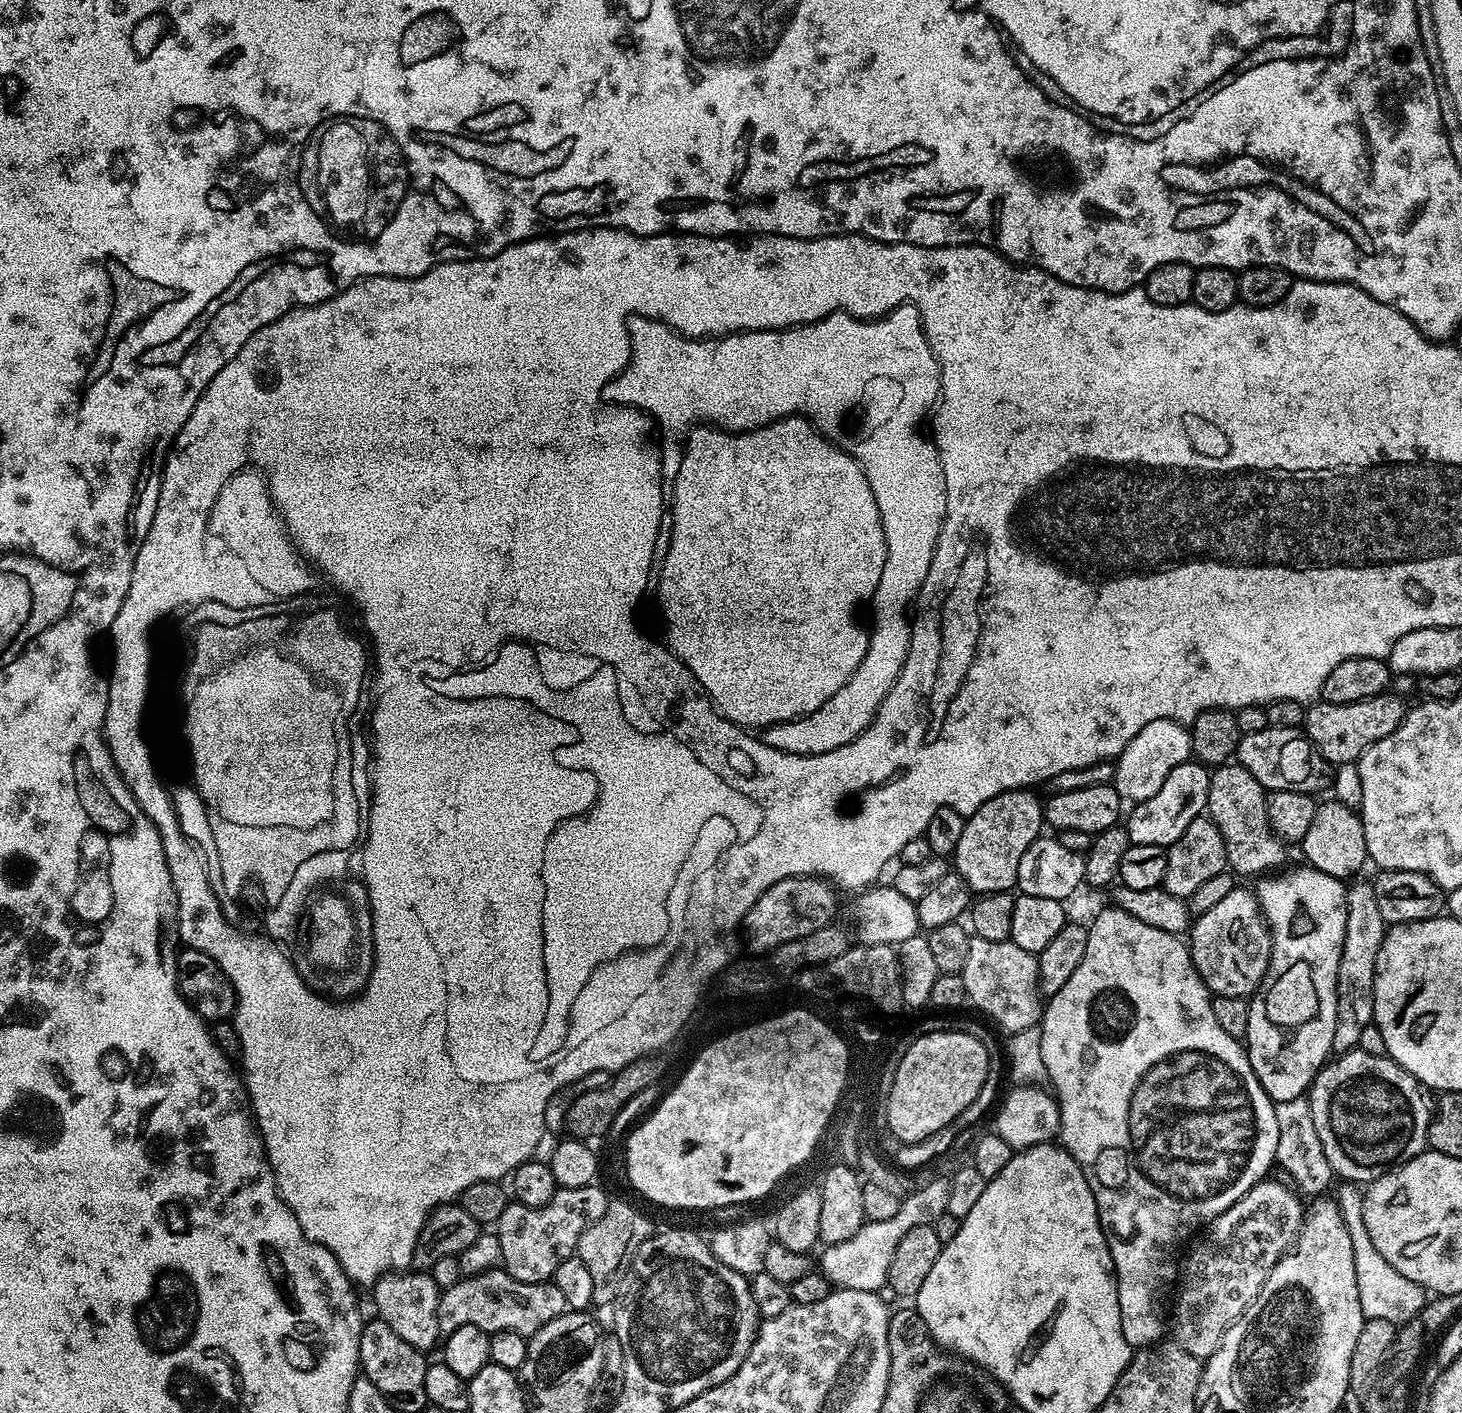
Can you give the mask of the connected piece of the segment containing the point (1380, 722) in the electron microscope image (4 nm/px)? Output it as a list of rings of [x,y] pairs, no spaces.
[[[1385,690],[1374,698],[1349,704],[1313,703],[1304,717],[1303,731],[1329,765],[1355,765],[1360,755],[1370,746],[1374,746],[1374,742],[1386,738],[1386,734],[1394,734],[1394,730],[1400,728],[1400,723],[1410,711],[1409,705],[1404,705],[1402,697],[1391,696],[1390,693],[1391,691]]]

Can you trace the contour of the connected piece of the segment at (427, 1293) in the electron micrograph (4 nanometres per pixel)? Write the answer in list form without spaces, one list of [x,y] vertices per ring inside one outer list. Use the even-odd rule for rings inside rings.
[[[393,1270],[381,1276],[371,1289],[372,1300],[376,1303],[375,1315],[398,1334],[398,1338],[410,1342],[410,1346],[421,1350],[429,1350],[441,1339],[442,1333],[438,1326],[438,1302],[442,1289],[424,1270]]]

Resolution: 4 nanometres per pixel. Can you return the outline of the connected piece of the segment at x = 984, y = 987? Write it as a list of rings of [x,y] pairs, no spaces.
[[[975,938],[970,942],[970,955],[966,957],[966,966],[962,973],[964,978],[964,985],[966,986],[966,994],[970,1004],[973,1004],[980,1012],[985,1012],[994,1023],[1000,1028],[1005,1028],[1008,1034],[1024,1031],[1027,1028],[1035,1028],[1039,1025],[1042,1019],[1042,993],[1040,991],[1040,966],[1037,957],[1031,952],[1022,950],[1022,946],[1012,943],[1011,940],[1003,940],[1001,944],[998,942],[986,942],[985,940],[977,940]]]

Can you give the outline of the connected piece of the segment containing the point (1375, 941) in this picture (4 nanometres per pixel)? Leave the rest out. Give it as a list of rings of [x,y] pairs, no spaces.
[[[1353,883],[1348,888],[1346,902],[1346,938],[1342,942],[1342,962],[1338,962],[1336,983],[1336,1025],[1334,1026],[1333,1053],[1351,1052],[1357,1047],[1362,1030],[1373,1023],[1374,978],[1378,950],[1382,950],[1386,925],[1378,910],[1371,883]]]

